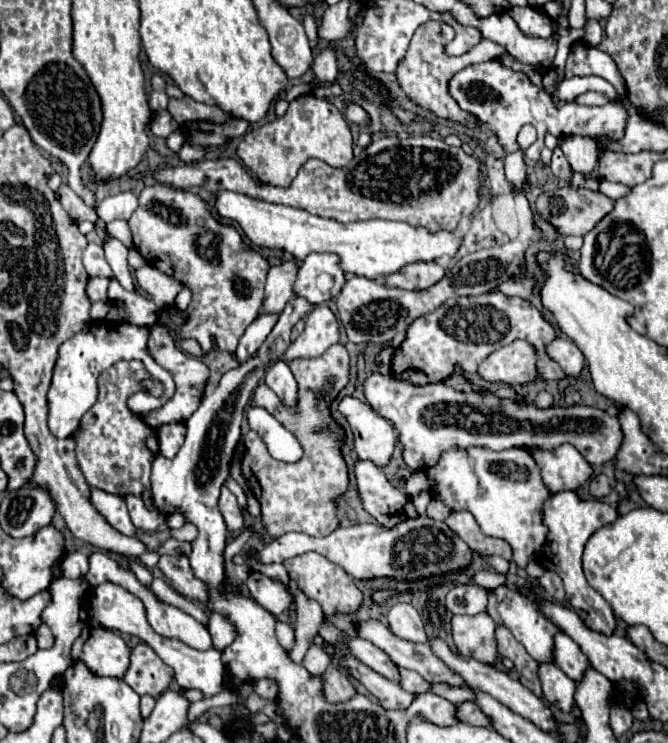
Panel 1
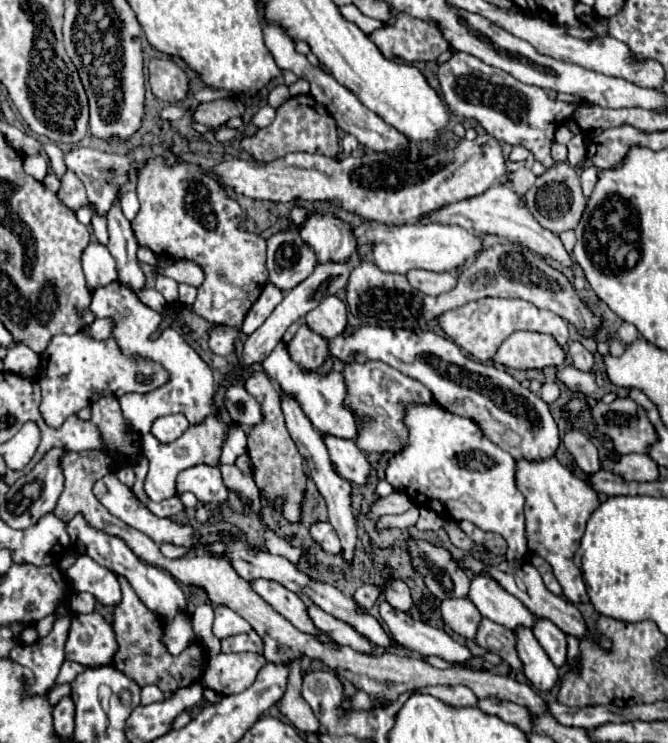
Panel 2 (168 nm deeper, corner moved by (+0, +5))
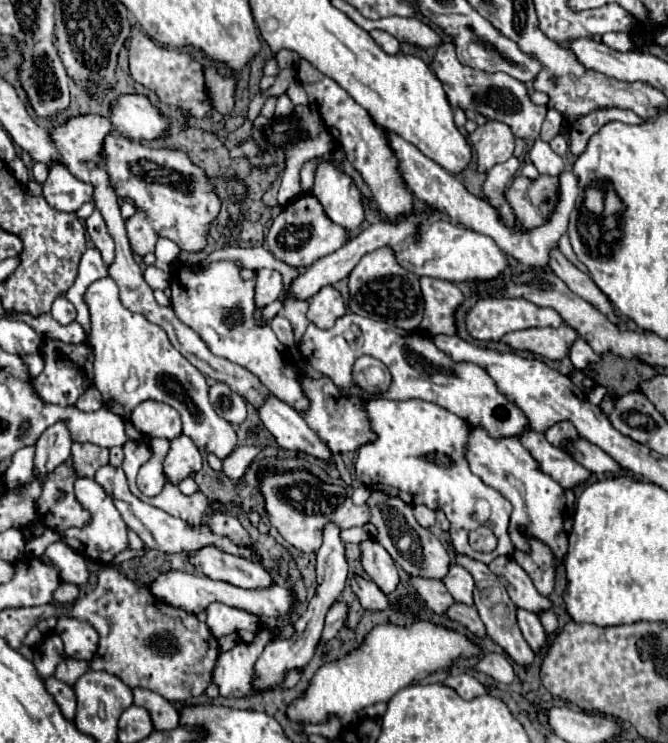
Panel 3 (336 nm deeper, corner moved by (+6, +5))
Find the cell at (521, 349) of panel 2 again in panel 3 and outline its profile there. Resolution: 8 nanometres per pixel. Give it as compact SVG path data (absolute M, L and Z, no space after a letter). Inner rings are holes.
M562 323L558 329L532 327L524 331L514 331L514 333L504 335L502 341L518 351L532 351L546 359L562 359L568 355L576 337L578 333L570 325Z

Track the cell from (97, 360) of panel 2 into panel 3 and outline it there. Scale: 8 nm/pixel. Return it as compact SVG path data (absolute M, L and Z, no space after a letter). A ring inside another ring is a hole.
M46 339L42 345L42 357L46 361L44 371L36 377L36 389L42 397L44 403L56 403L56 405L74 405L76 399L92 385L92 361L94 355L88 345L78 343L78 345L66 345L60 341Z

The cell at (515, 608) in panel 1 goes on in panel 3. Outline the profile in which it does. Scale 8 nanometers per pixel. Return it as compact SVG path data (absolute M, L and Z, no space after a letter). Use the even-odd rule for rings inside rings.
M450 563L450 569L444 577L444 585L448 589L448 593L454 597L454 601L472 605L472 591L474 591L474 579L470 577L470 573L466 573L466 569L462 569L456 563Z

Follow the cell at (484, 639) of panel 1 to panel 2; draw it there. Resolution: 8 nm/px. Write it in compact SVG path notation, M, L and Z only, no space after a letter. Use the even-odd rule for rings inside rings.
M444 599L442 601L442 619L444 623L466 639L476 637L476 629L480 627L480 611L468 599Z

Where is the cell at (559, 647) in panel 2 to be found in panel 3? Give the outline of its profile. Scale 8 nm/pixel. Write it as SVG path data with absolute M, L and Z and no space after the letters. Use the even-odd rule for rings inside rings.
M516 609L516 619L518 619L518 627L520 627L524 639L528 641L528 645L534 651L540 651L540 647L546 645L546 633L544 633L544 627L542 627L538 615L530 613L526 609Z

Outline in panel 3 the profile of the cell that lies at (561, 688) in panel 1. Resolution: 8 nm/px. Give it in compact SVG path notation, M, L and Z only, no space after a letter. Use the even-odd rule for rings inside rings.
M456 553L456 563L460 563L472 577L474 577L474 607L482 619L482 623L486 625L486 631L488 635L516 661L516 663L522 663L522 665L528 665L534 661L534 651L526 645L520 629L518 629L518 623L516 623L516 605L512 603L512 599L508 597L506 593L506 587L498 581L498 577L488 569L488 565L480 563L480 561L474 561L466 555L460 555Z

